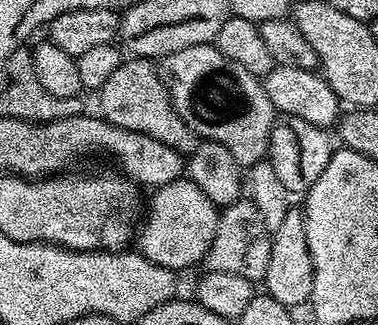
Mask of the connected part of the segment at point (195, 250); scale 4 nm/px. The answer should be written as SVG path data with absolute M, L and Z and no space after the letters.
M186 177L156 187L150 195L151 204L148 207L146 204L143 228L141 223L137 231L138 250L149 261L176 273L182 272L182 267L202 264L203 258L209 253L209 245L213 245L213 237L217 237L220 208Z

